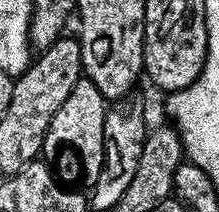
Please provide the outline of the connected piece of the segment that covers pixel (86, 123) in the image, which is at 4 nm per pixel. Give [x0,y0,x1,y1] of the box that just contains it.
[41,78,108,173]

